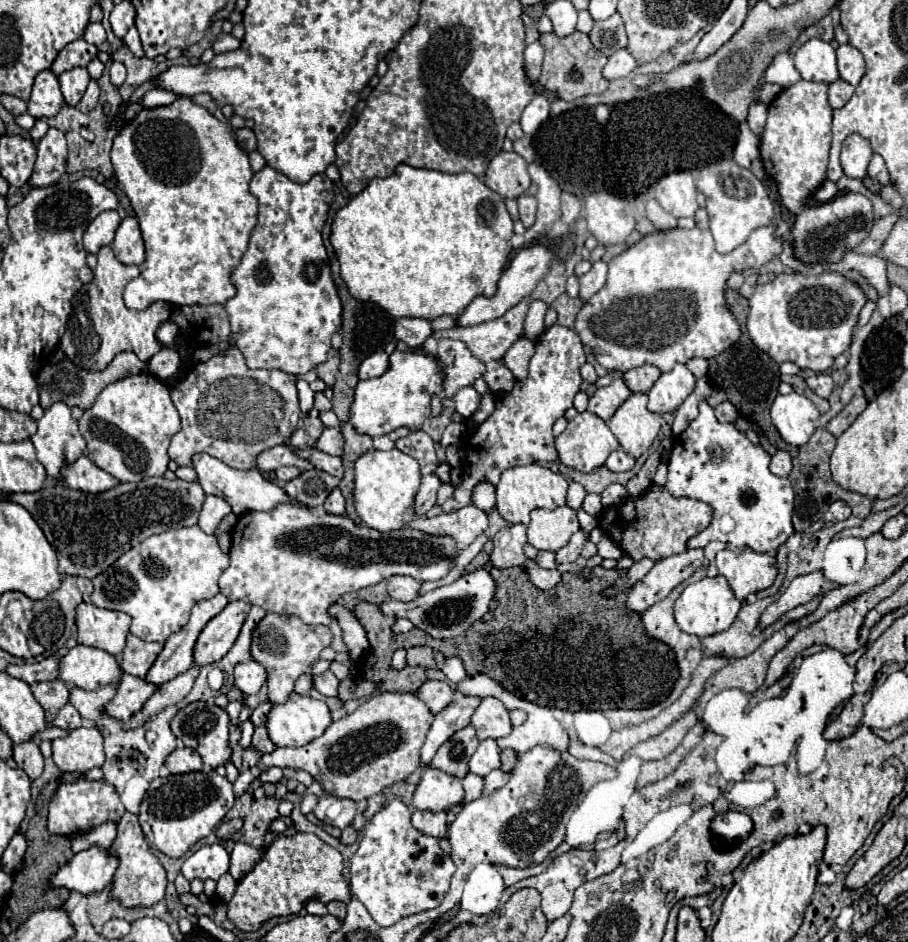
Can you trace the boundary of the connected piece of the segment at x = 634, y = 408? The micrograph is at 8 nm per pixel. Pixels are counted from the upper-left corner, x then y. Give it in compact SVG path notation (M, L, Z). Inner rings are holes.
M632 393L612 415L608 427L628 455L638 459L656 439L662 417L648 411L648 395Z

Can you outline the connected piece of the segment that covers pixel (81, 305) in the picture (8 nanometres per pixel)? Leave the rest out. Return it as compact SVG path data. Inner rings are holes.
M110 247L100 249L98 265L94 269L94 279L74 295L72 317L66 333L60 339L60 349L70 361L74 361L76 365L88 371L102 371L122 351L132 351L142 361L148 361L152 355L156 355L162 349L162 343L156 339L156 331L164 321L168 321L172 307L160 301L148 307L148 311L128 311L122 301L122 289L136 275L140 275L136 265L120 263Z

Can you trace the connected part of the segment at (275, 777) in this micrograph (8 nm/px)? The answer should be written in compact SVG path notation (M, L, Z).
M270 767L258 775L258 781L260 783L278 783L278 781L282 781L282 777L284 777L284 769Z

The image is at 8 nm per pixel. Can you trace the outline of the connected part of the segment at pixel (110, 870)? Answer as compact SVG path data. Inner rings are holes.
M92 847L88 851L76 853L66 865L62 865L50 879L50 889L68 889L80 895L94 895L100 893L110 881L116 871L116 857L108 857L108 851Z

